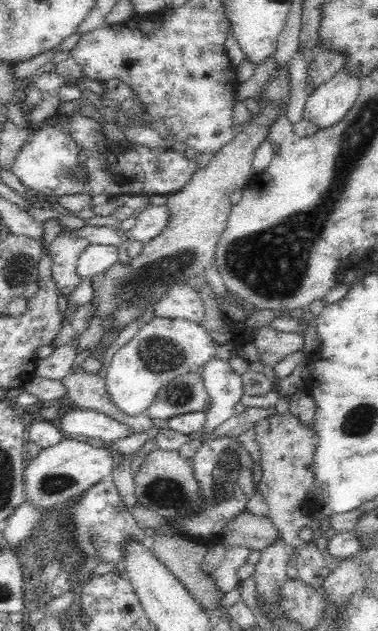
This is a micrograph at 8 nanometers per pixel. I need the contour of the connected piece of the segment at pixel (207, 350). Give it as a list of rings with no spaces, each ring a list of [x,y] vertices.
[[[155,316],[141,325],[135,336],[111,358],[106,372],[107,392],[121,412],[129,416],[145,413],[160,388],[170,380],[187,372],[196,372],[211,357],[228,361],[237,356],[236,349],[233,342],[222,345],[213,341],[199,323]]]

